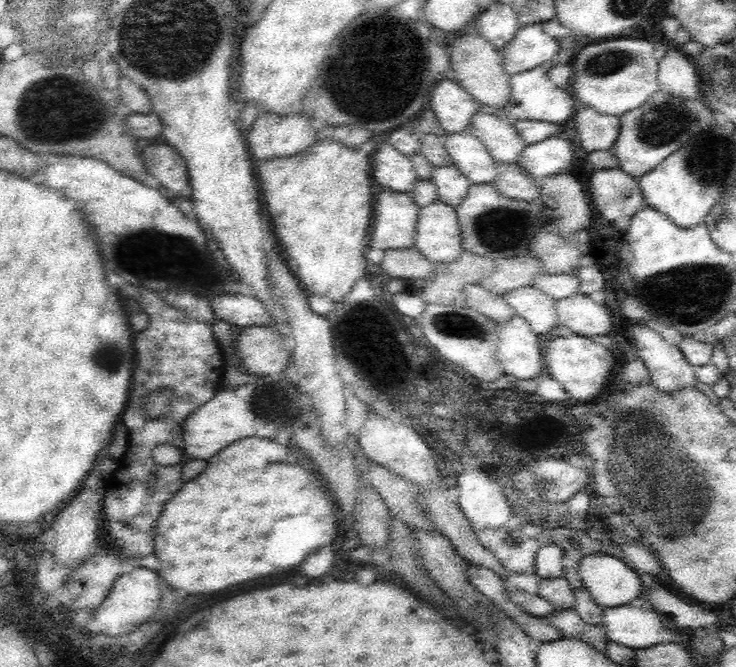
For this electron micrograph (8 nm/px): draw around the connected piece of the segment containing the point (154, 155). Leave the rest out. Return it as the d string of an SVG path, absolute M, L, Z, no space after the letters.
M148 144L142 150L142 158L146 170L150 172L150 178L156 178L170 194L182 196L182 192L190 186L186 162L170 146Z

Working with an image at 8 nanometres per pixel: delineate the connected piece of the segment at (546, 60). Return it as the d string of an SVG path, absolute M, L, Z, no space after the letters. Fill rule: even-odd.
M528 24L518 30L502 52L506 72L516 76L544 64L554 64L560 52L560 40L550 38L542 24Z

